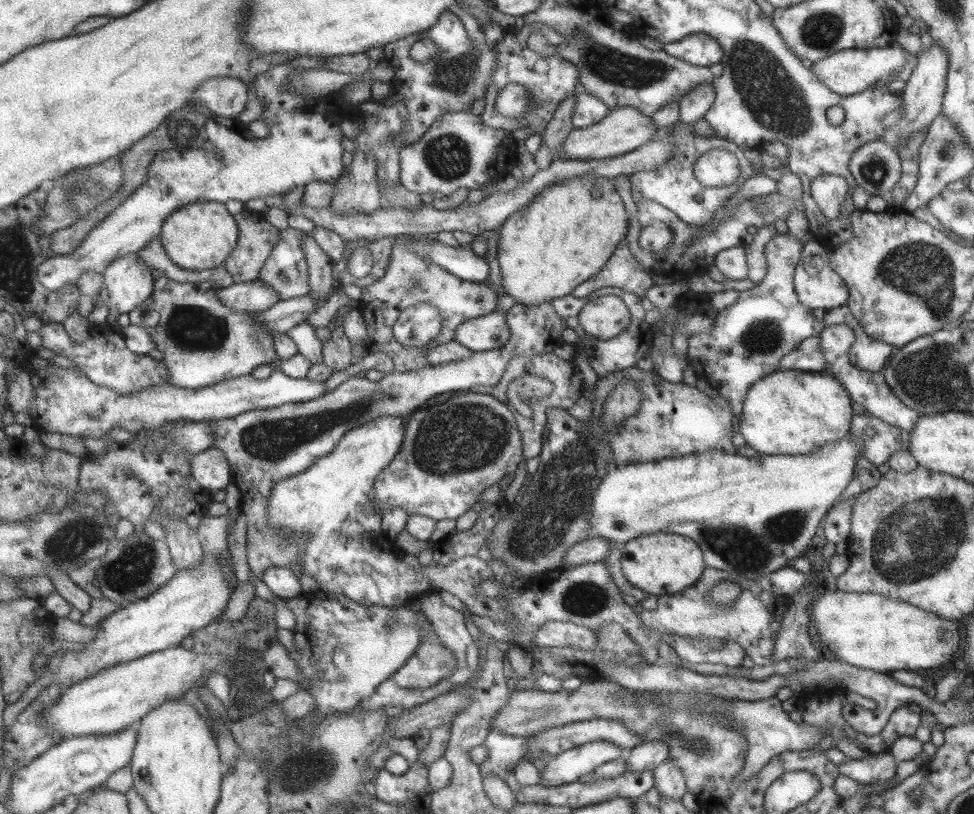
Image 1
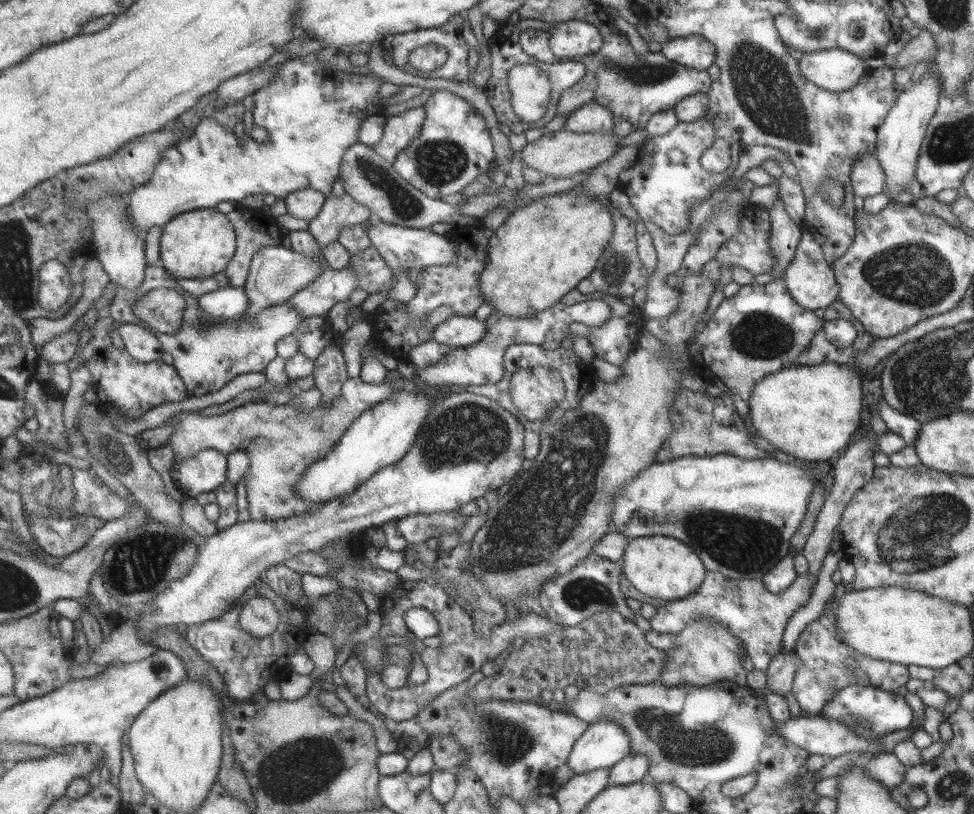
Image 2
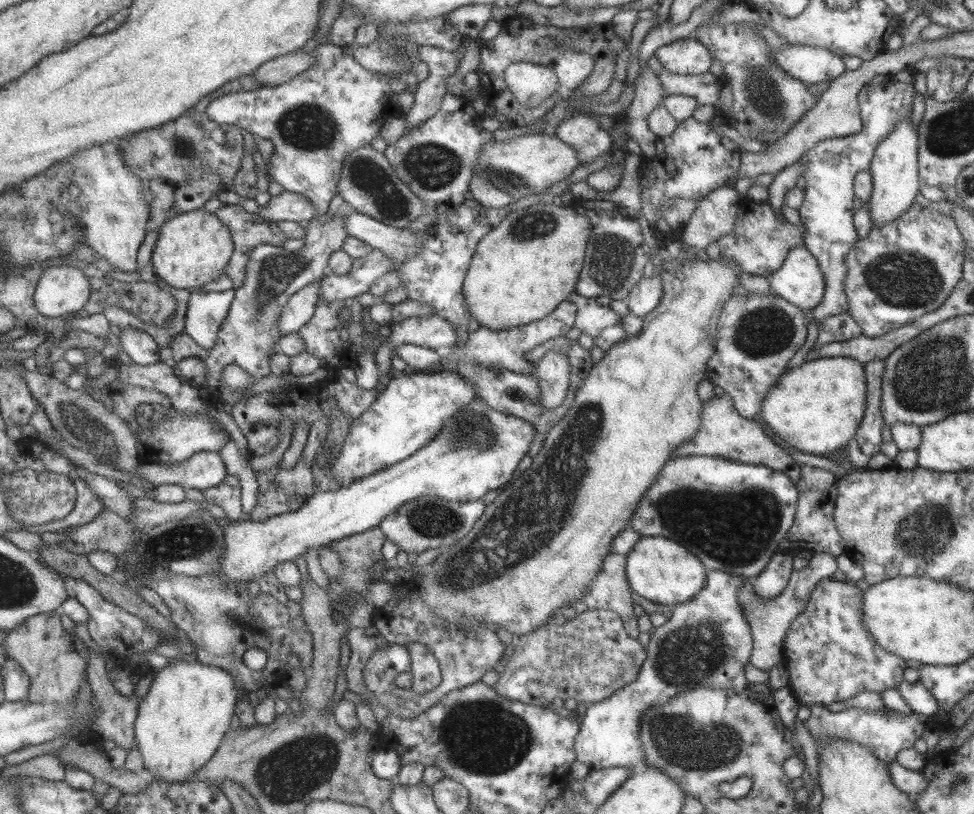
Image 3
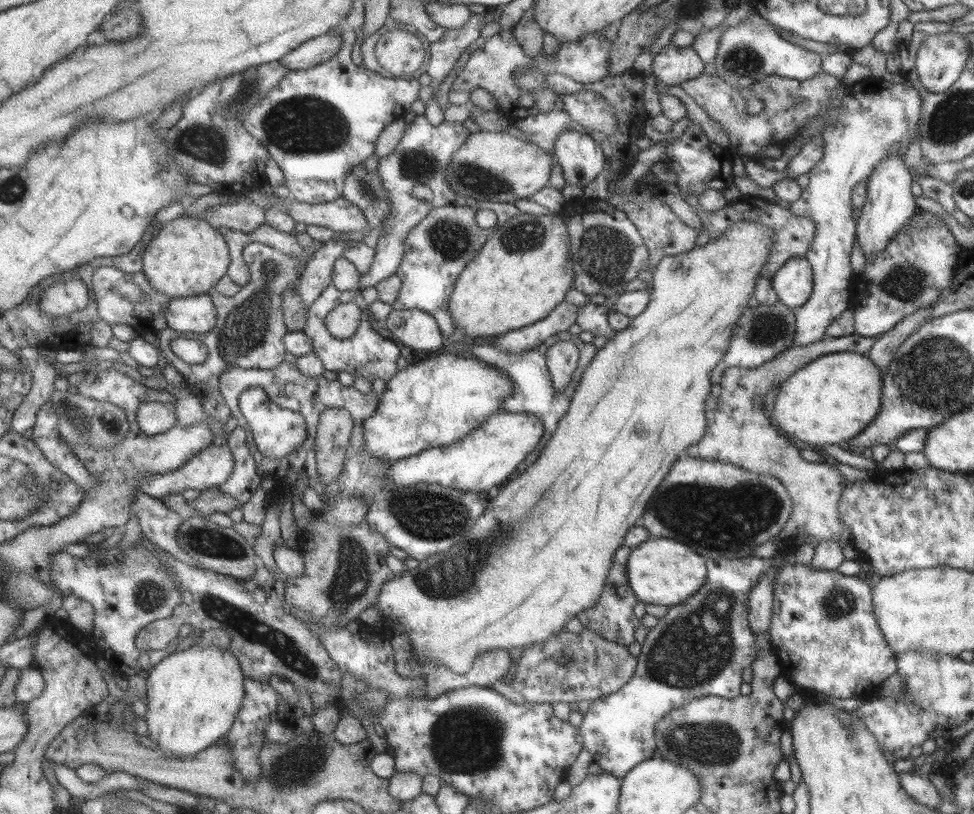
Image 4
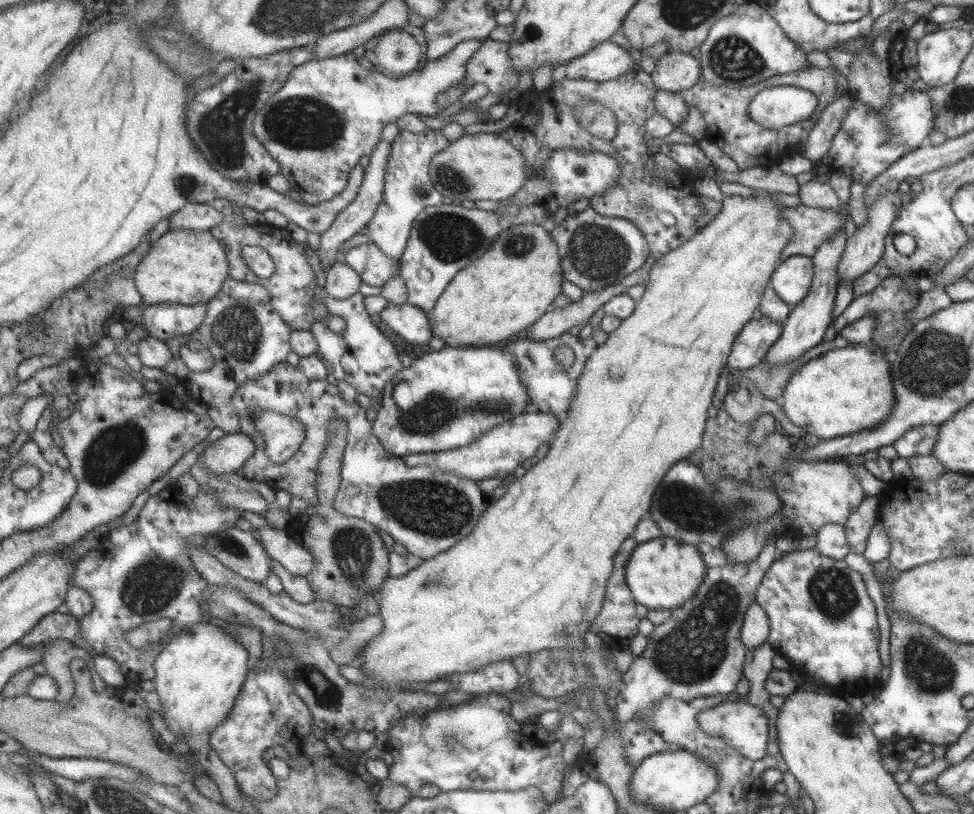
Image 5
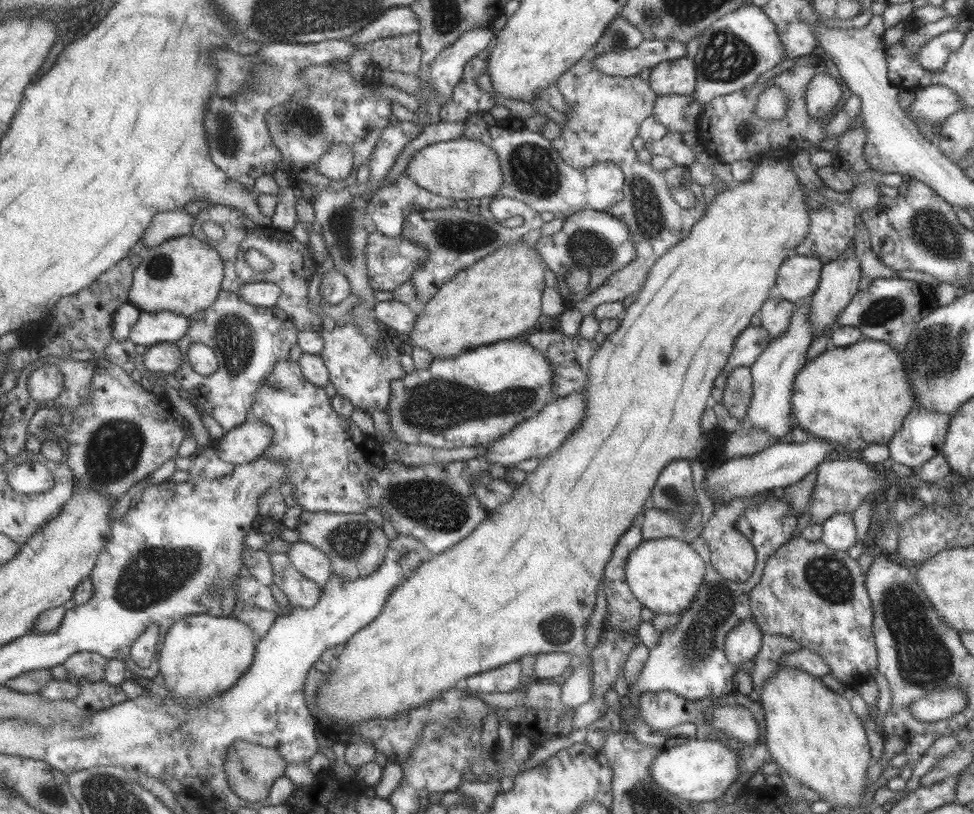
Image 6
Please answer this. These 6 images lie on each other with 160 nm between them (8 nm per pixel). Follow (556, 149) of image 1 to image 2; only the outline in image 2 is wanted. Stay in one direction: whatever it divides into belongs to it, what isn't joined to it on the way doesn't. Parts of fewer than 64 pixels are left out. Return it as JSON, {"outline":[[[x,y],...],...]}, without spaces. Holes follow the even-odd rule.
{"outline":[[[586,71],[572,87],[561,93],[555,110],[556,114],[567,118],[573,110],[589,103],[594,98],[596,88],[597,79],[595,73]]]}

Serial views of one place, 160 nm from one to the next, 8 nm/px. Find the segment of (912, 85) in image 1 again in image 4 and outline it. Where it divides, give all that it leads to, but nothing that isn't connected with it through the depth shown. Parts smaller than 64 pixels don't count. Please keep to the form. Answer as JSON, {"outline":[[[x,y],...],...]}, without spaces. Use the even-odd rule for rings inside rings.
{"outline":[[[890,154],[885,160],[878,162],[873,172],[866,180],[866,201],[861,208],[861,216],[856,221],[854,243],[857,243],[861,253],[867,257],[871,253],[883,251],[887,247],[887,243],[897,233],[897,230],[903,228],[905,222],[909,220],[917,206],[911,195],[909,187],[914,176],[910,174],[906,164],[902,160],[902,155]]]}

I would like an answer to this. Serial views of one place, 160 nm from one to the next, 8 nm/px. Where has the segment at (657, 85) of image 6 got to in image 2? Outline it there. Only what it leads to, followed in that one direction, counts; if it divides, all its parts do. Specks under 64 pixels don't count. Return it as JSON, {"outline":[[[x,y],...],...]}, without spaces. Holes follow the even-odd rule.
{"outline":[[[702,36],[677,37],[661,44],[660,53],[671,62],[706,70],[716,60],[716,49]]]}

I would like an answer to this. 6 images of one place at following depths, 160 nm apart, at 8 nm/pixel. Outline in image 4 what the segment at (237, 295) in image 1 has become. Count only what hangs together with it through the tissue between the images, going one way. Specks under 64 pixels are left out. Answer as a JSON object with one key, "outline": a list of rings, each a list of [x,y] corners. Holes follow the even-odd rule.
{"outline":[[[210,293],[169,301],[164,315],[169,327],[179,332],[205,334],[215,328],[218,310]]]}

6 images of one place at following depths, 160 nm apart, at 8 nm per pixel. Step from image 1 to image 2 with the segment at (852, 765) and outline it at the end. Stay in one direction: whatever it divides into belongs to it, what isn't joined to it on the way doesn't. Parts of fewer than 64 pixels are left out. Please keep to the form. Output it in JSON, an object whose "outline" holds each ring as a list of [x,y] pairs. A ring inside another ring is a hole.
{"outline":[[[881,753],[873,759],[864,760],[863,770],[865,774],[891,789],[904,781],[907,768],[892,753]]]}

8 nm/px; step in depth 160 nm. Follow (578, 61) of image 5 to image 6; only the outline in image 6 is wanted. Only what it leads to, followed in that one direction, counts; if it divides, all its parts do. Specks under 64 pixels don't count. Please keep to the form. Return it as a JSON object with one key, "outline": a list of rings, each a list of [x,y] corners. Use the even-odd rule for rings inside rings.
{"outline":[[[642,39],[635,48],[597,54],[591,62],[603,74],[627,78],[643,68],[652,69],[663,60],[685,57],[686,54],[683,43],[671,39]]]}

